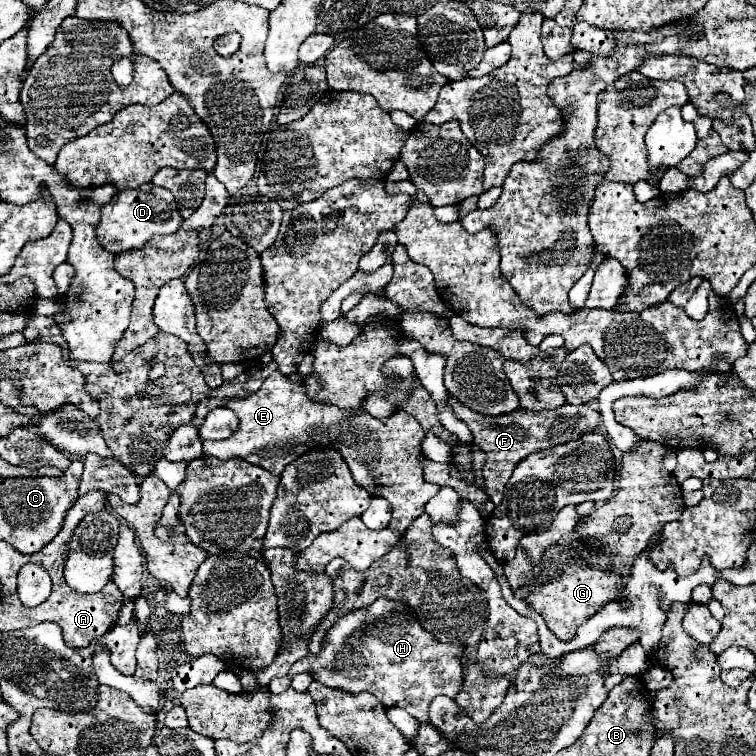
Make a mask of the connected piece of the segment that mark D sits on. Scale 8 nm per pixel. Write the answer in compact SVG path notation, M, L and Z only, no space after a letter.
M143 184L139 188L119 190L111 202L101 208L101 220L97 226L97 238L109 252L125 252L131 248L143 248L143 244L155 234L171 234L181 226L181 216L173 194L155 184Z

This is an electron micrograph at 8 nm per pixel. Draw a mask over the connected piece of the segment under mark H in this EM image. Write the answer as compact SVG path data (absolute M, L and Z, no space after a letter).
M381 596L379 600L375 600L375 604L367 608L359 608L359 612L347 612L345 616L341 616L325 634L321 652L309 654L307 658L295 662L289 670L289 676L307 672L313 676L313 680L329 688L341 688L353 694L371 692L385 708L391 706L405 708L413 718L421 722L429 722L427 712L431 700L439 694L455 698L459 688L463 686L463 656L465 656L463 644L443 644L435 640L435 636L423 630L411 608L407 608L403 602L387 600Z

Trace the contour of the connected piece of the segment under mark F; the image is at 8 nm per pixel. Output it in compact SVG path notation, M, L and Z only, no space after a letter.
M449 398L449 404L455 408L455 414L469 426L473 434L473 442L487 454L487 462L483 466L483 476L485 476L485 486L487 486L487 496L493 500L495 506L503 500L503 488L513 472L513 468L527 458L533 452L553 448L557 444L565 444L569 440L577 440L587 432L597 430L597 424L601 420L601 414L595 412L589 404L563 404L551 412L537 412L537 414L501 414L501 416L485 416L479 412L473 412L471 408L465 408L459 404L455 398Z

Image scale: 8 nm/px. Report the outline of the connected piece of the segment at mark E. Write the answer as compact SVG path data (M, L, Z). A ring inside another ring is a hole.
M279 370L263 382L259 392L227 400L225 406L239 416L239 428L227 440L203 442L203 454L207 456L215 456L219 460L243 458L279 476L299 454L311 450L313 446L333 444L349 464L355 482L361 484L371 496L383 496L389 500L392 508L389 528L399 532L405 532L407 526L423 514L423 506L439 492L437 484L425 482L423 468L417 462L423 428L403 410L383 422L377 422L369 430L369 412L347 412L331 404L317 404L305 396L303 382L291 382ZM369 476L377 482L369 482Z

